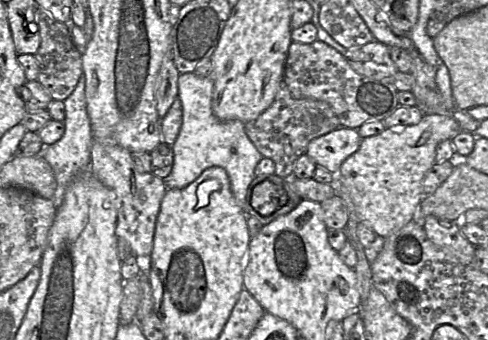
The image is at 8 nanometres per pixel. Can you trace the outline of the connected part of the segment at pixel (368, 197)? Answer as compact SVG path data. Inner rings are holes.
M423 115L416 125L397 129L386 128L382 133L362 138L359 149L341 165L339 173L342 183L349 191L360 222L368 223L378 236L389 237L414 220L424 198L423 180L428 170L436 163L436 148L445 140L452 140L462 129L451 115Z

